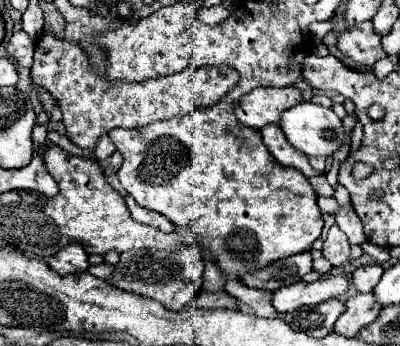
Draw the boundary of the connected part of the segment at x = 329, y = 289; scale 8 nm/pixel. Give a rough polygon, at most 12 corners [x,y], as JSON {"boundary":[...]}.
{"boundary":[[345,275],[315,283],[293,283],[273,291],[277,313],[339,297]]}

